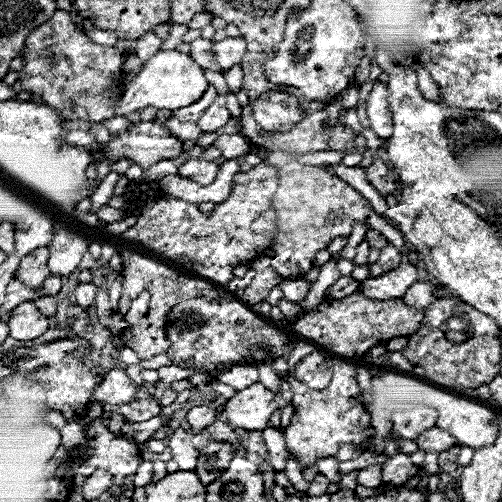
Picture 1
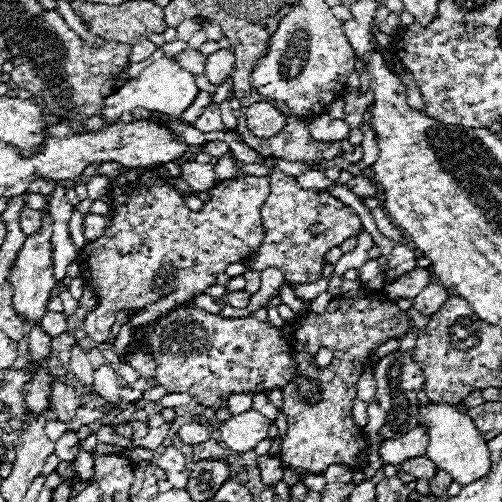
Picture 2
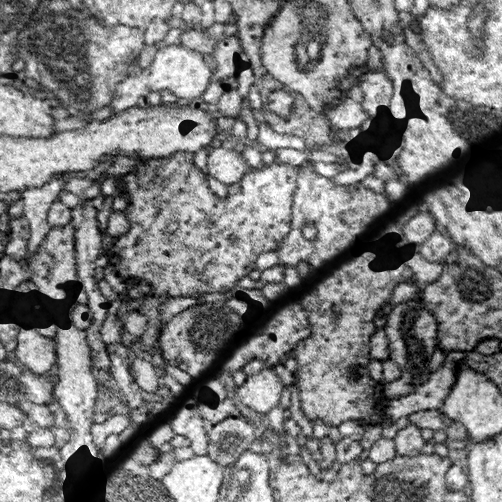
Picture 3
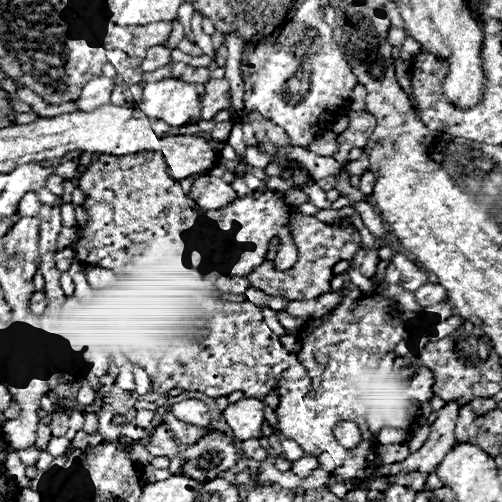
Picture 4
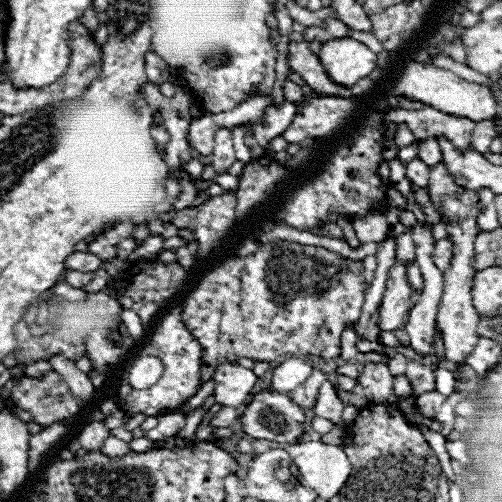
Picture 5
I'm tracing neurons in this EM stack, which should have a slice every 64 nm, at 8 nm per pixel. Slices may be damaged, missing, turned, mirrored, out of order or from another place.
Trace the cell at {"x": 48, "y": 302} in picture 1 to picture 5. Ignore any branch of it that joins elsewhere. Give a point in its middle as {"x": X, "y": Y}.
{"x": 496, "y": 249}

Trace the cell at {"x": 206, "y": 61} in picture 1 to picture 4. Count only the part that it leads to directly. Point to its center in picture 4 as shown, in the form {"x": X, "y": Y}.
{"x": 185, "y": 72}

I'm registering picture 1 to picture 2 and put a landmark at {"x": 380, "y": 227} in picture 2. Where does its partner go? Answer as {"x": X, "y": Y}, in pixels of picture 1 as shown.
{"x": 370, "y": 223}

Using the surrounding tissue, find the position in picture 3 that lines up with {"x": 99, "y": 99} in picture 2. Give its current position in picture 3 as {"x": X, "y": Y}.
{"x": 115, "y": 88}

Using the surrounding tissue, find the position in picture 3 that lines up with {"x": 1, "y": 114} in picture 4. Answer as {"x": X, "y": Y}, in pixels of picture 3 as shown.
{"x": 28, "y": 123}

